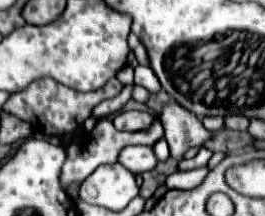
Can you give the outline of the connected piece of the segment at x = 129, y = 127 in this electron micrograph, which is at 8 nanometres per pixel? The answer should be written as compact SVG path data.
M119 111L113 117L113 123L119 131L143 131L153 125L155 117L143 111Z

